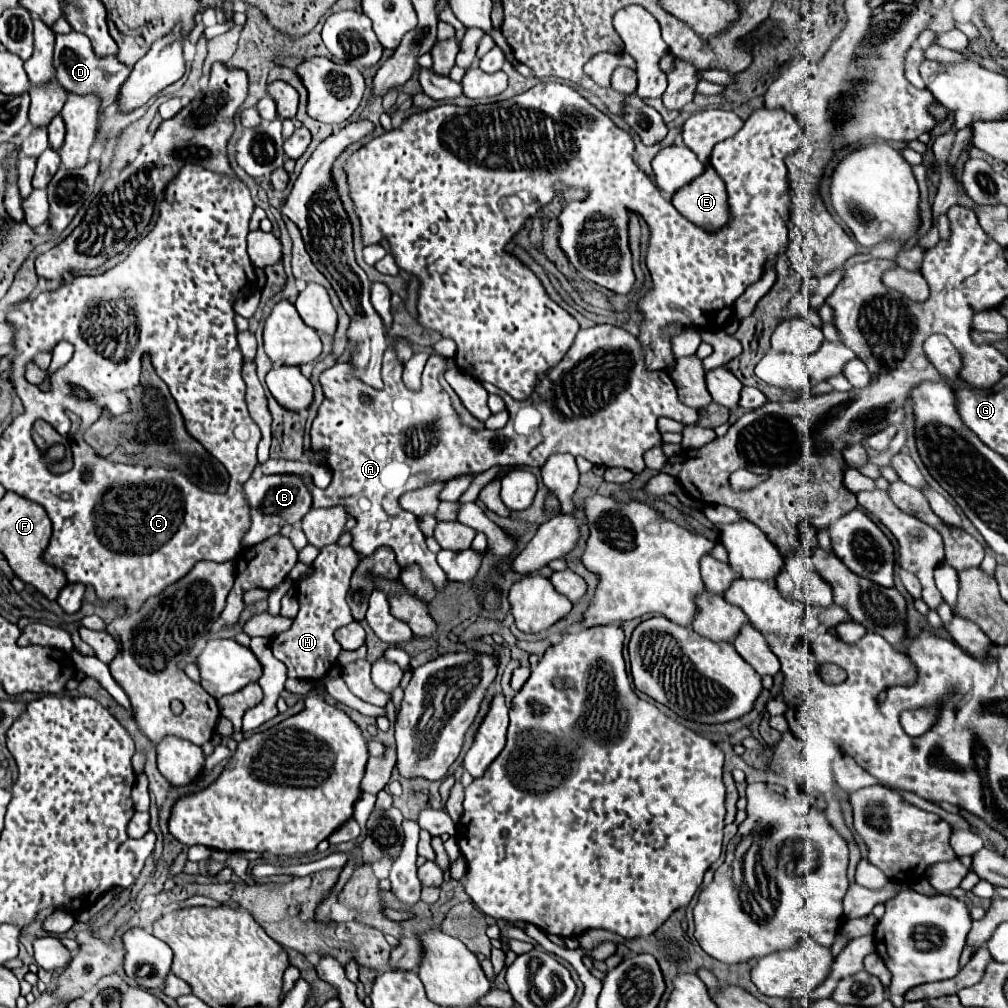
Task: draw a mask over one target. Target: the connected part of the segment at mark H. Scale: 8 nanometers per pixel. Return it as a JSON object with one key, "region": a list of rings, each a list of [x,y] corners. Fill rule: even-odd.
{"region":[[[325,545],[321,549],[321,553],[317,555],[317,559],[313,561],[313,573],[307,577],[307,579],[301,579],[295,583],[295,589],[299,589],[297,593],[297,601],[299,601],[299,613],[297,617],[293,619],[293,625],[289,631],[285,633],[279,633],[277,637],[271,639],[273,643],[273,655],[283,661],[287,665],[287,677],[295,677],[295,679],[309,679],[309,681],[319,681],[323,679],[331,667],[337,663],[337,655],[341,651],[341,645],[335,641],[333,633],[351,623],[351,615],[347,615],[347,609],[345,609],[345,593],[347,593],[347,587],[349,587],[349,579],[351,579],[351,573],[355,571],[355,567],[359,565],[361,557],[359,553],[353,551],[353,547],[341,547],[341,545]]]}

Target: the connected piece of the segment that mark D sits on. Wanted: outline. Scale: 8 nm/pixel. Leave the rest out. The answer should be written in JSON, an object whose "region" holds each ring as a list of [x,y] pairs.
{"region":[[[81,33],[57,35],[55,41],[55,79],[69,93],[97,93],[101,97],[101,113],[119,97],[119,89],[129,77],[129,67],[119,63],[115,57],[95,57],[89,37]]]}

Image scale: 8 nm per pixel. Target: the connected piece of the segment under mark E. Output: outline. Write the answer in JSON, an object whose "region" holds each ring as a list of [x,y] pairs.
{"region":[[[709,167],[691,185],[685,185],[681,191],[677,191],[671,203],[685,219],[711,233],[723,229],[729,221],[725,183],[713,171],[713,167]]]}

